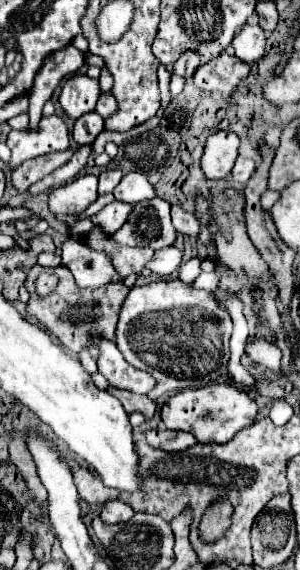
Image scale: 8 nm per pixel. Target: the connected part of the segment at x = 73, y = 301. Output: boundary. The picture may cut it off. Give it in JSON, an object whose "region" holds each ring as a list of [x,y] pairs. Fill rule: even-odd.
{"region":[[[57,266],[51,272],[59,276],[59,284],[57,284],[55,292],[51,292],[43,300],[39,300],[37,294],[33,292],[33,282],[37,276],[27,276],[25,288],[29,290],[29,296],[31,296],[27,302],[27,314],[33,316],[49,334],[53,334],[73,354],[79,354],[83,348],[87,348],[91,352],[91,356],[97,358],[99,356],[99,350],[97,350],[99,338],[115,342],[119,310],[121,310],[121,304],[129,292],[129,288],[123,286],[121,282],[111,282],[105,288],[97,288],[97,290],[79,288],[67,266]]]}

